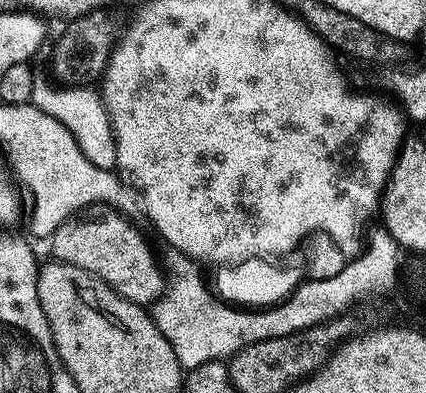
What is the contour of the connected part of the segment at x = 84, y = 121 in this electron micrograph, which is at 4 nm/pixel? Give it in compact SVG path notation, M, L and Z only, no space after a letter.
M35 78L30 102L44 113L48 113L48 117L56 117L56 121L60 121L60 125L64 125L64 129L68 129L68 133L72 133L72 137L76 137L76 145L80 145L80 153L84 153L84 157L88 157L88 161L92 161L92 165L105 171L114 171L118 165L116 141L101 94L93 86L53 85L54 87L52 87L51 80L47 79Z

